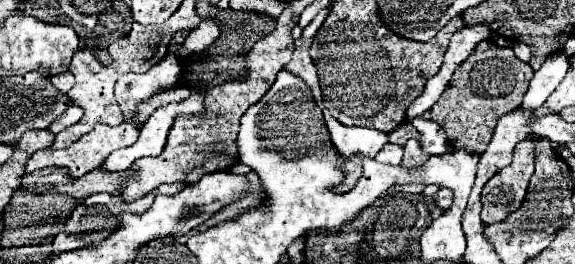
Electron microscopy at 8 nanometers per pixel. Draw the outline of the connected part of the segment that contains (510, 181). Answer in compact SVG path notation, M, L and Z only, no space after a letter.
M524 139L514 149L514 159L498 171L482 189L482 223L502 221L524 201L528 181L536 165L538 139Z

